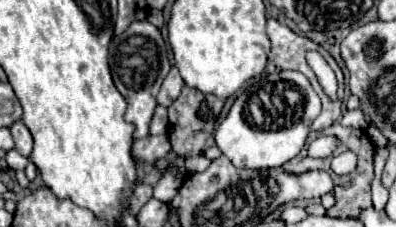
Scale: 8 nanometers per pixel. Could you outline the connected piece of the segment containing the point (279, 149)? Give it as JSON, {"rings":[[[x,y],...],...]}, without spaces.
{"rings":[[[299,71],[297,74],[287,74],[287,80],[295,82],[293,86],[297,86],[305,98],[305,106],[303,106],[303,114],[301,120],[289,128],[279,128],[279,130],[263,130],[263,128],[253,128],[251,122],[247,122],[245,118],[245,106],[247,106],[247,94],[241,94],[235,104],[231,106],[227,118],[217,126],[215,130],[215,142],[219,146],[219,150],[239,168],[257,168],[257,170],[267,170],[267,168],[277,168],[283,166],[285,162],[289,162],[291,158],[295,158],[303,146],[305,140],[309,136],[311,130],[311,122],[319,116],[321,112],[321,100],[315,94],[315,90],[311,88],[308,79]]]}

